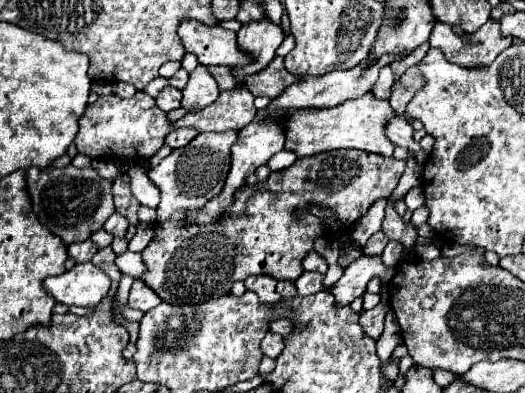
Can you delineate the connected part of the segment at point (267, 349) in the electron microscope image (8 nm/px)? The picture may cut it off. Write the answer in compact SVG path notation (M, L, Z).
M268 331L260 344L263 355L275 359L284 349L283 337L280 334Z

